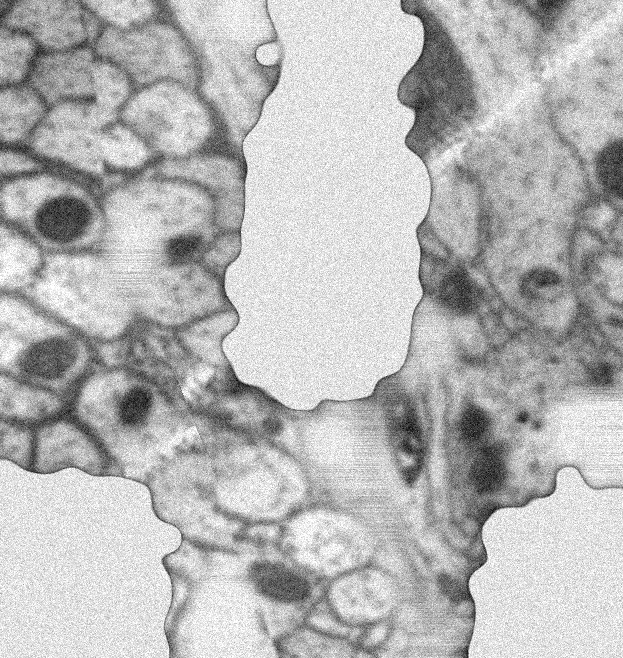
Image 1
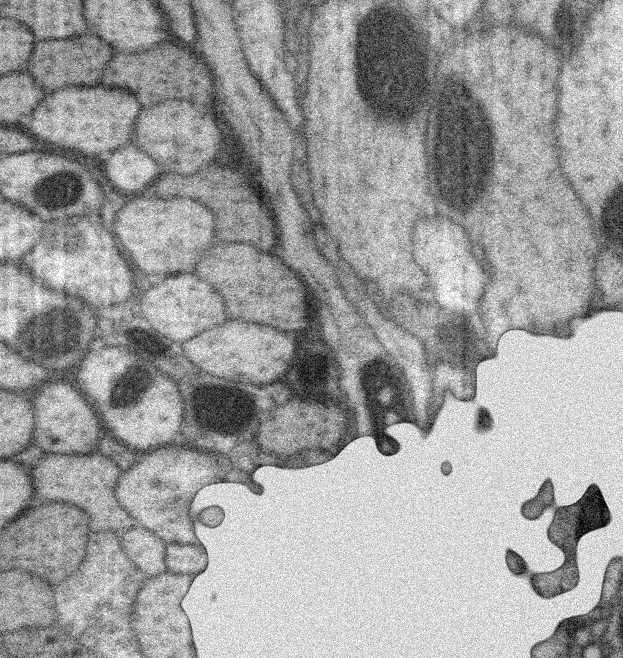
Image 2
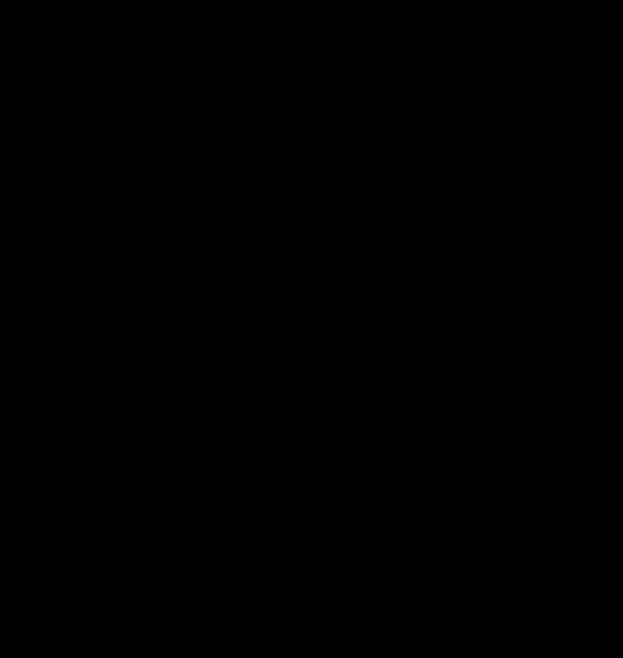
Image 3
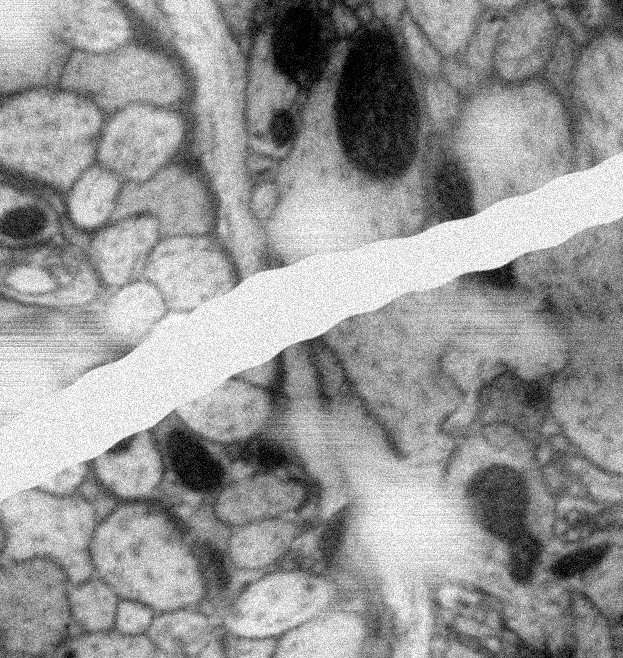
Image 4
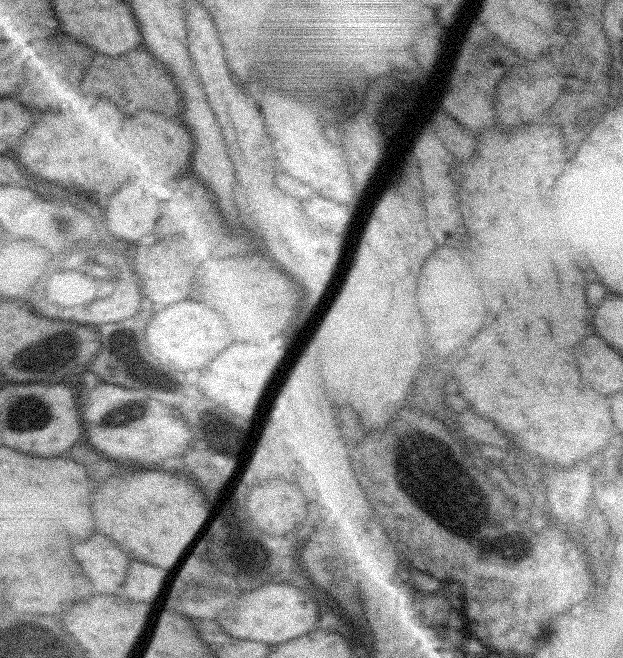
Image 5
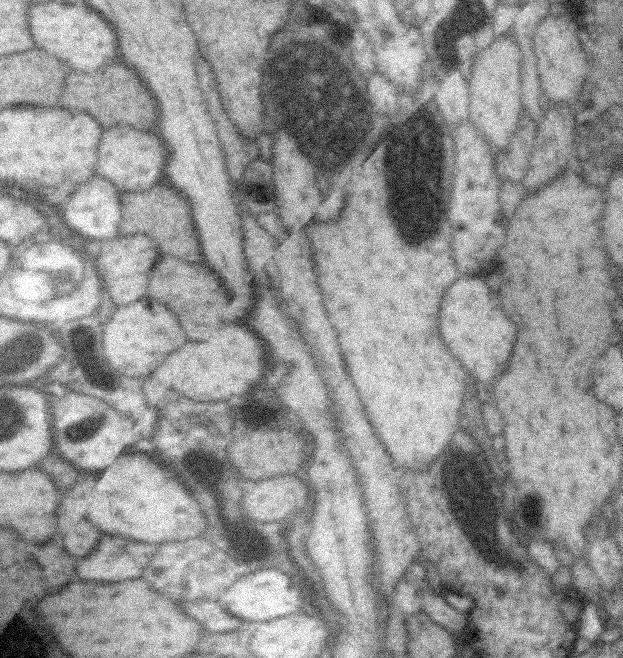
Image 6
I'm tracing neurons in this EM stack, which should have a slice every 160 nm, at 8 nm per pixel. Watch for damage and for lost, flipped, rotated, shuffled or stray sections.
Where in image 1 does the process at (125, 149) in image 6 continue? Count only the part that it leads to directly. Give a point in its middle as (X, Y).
(172, 121)

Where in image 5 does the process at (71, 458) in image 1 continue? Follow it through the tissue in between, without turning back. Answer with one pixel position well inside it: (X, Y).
(37, 419)

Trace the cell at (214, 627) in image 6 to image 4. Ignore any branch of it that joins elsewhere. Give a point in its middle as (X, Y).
(243, 654)

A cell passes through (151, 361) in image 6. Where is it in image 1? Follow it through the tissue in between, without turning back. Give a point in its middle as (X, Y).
(175, 295)

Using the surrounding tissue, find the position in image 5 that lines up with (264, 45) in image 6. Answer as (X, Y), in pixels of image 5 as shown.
(265, 39)

